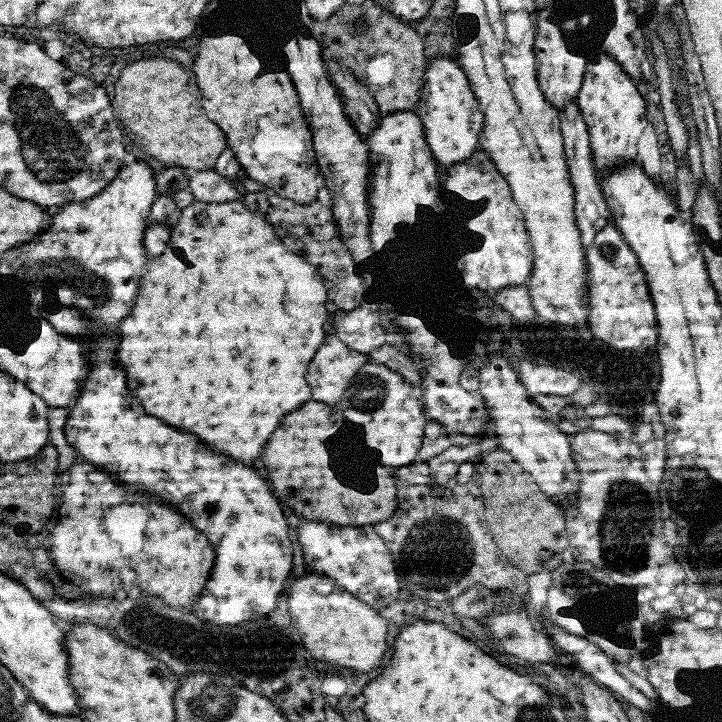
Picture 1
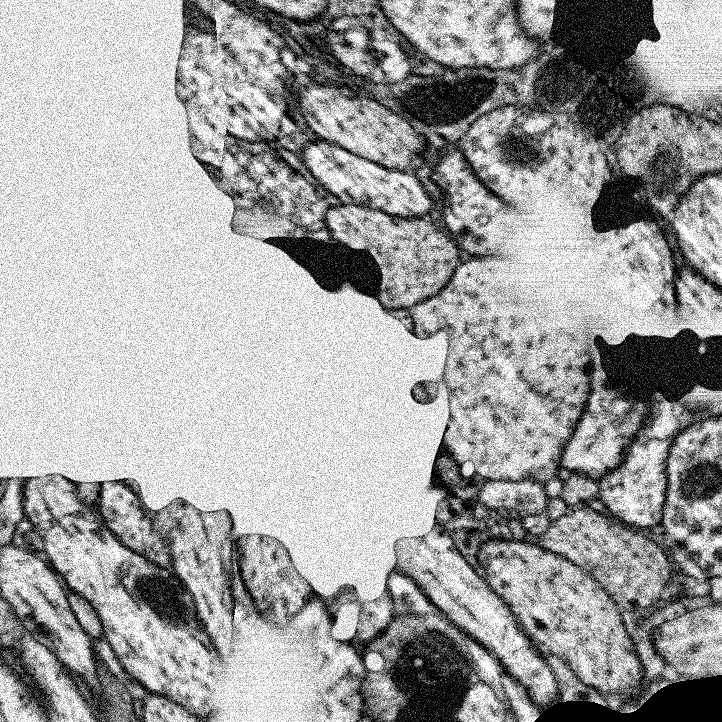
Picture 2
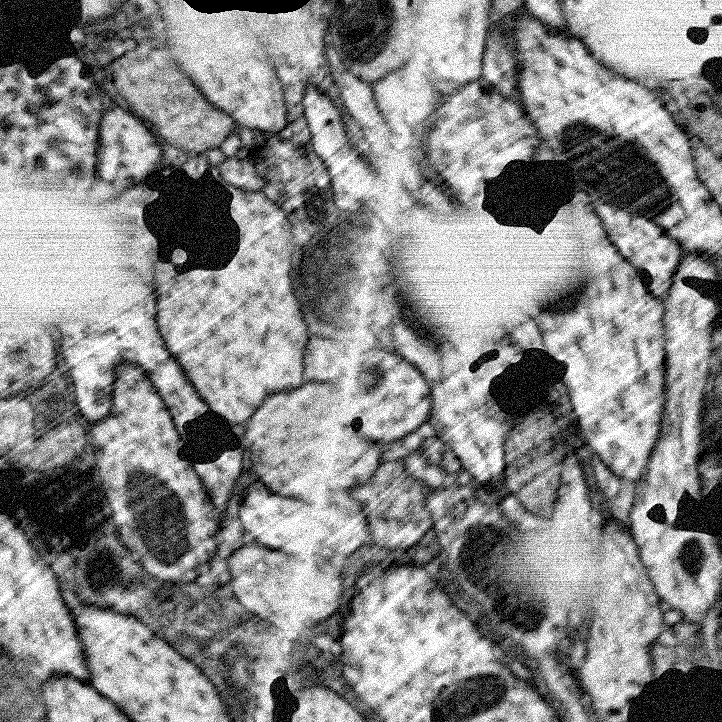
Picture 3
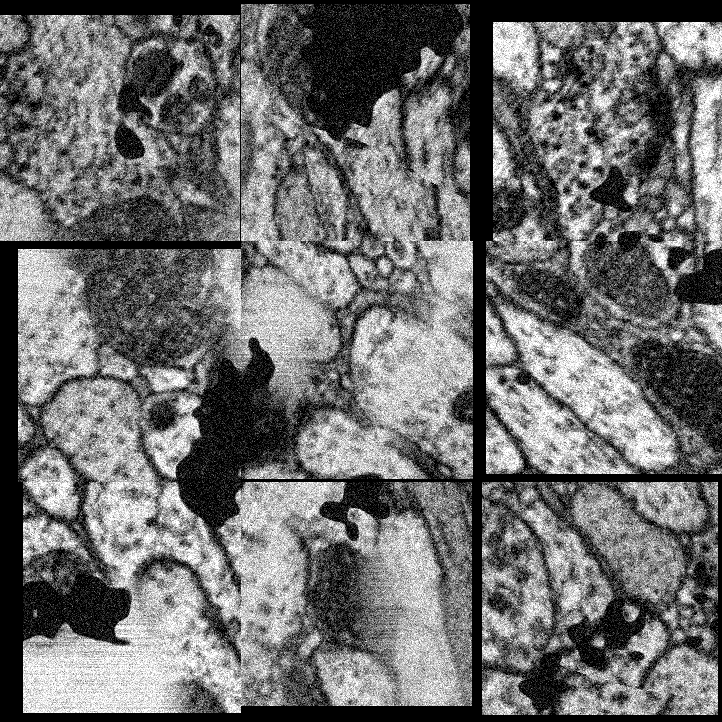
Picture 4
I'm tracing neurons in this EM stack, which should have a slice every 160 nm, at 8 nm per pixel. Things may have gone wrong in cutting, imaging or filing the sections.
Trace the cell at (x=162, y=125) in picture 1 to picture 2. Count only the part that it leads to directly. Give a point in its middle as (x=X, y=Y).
(x=631, y=569)

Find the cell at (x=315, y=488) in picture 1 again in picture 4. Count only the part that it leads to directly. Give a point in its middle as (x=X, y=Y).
(x=93, y=420)

